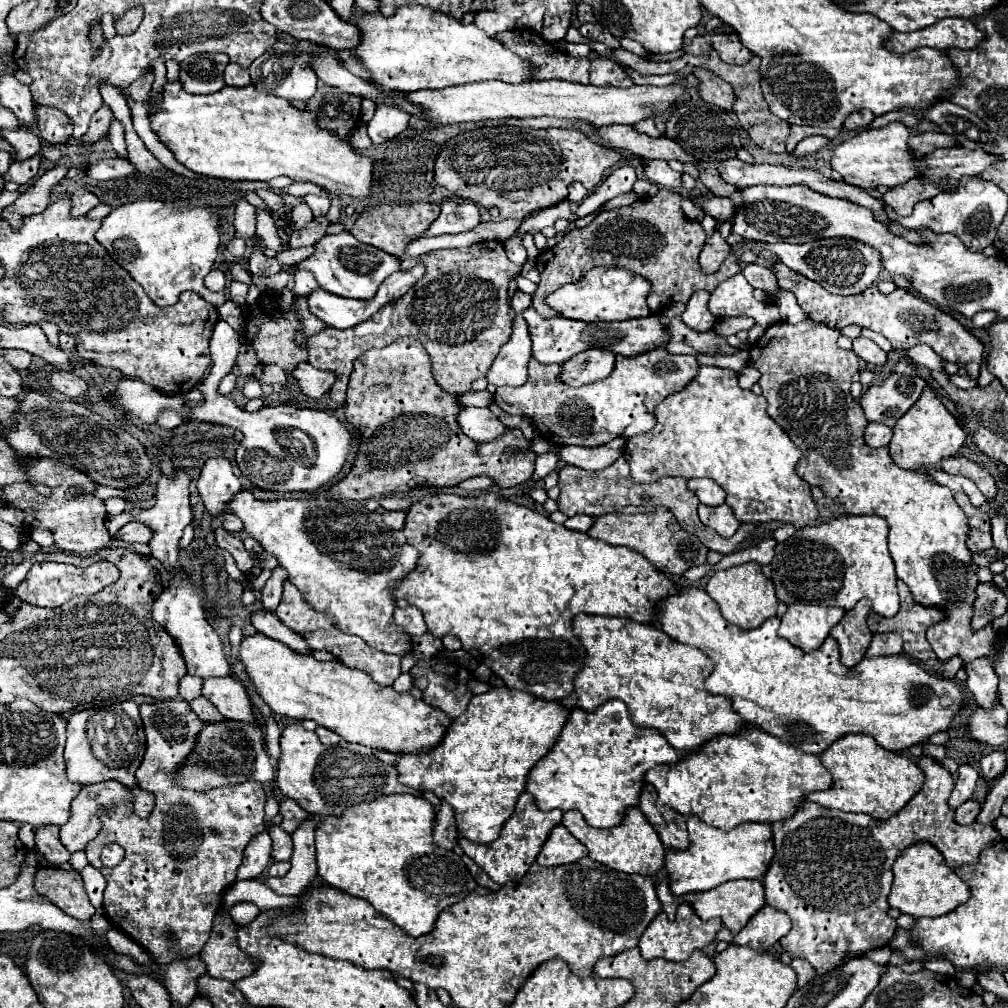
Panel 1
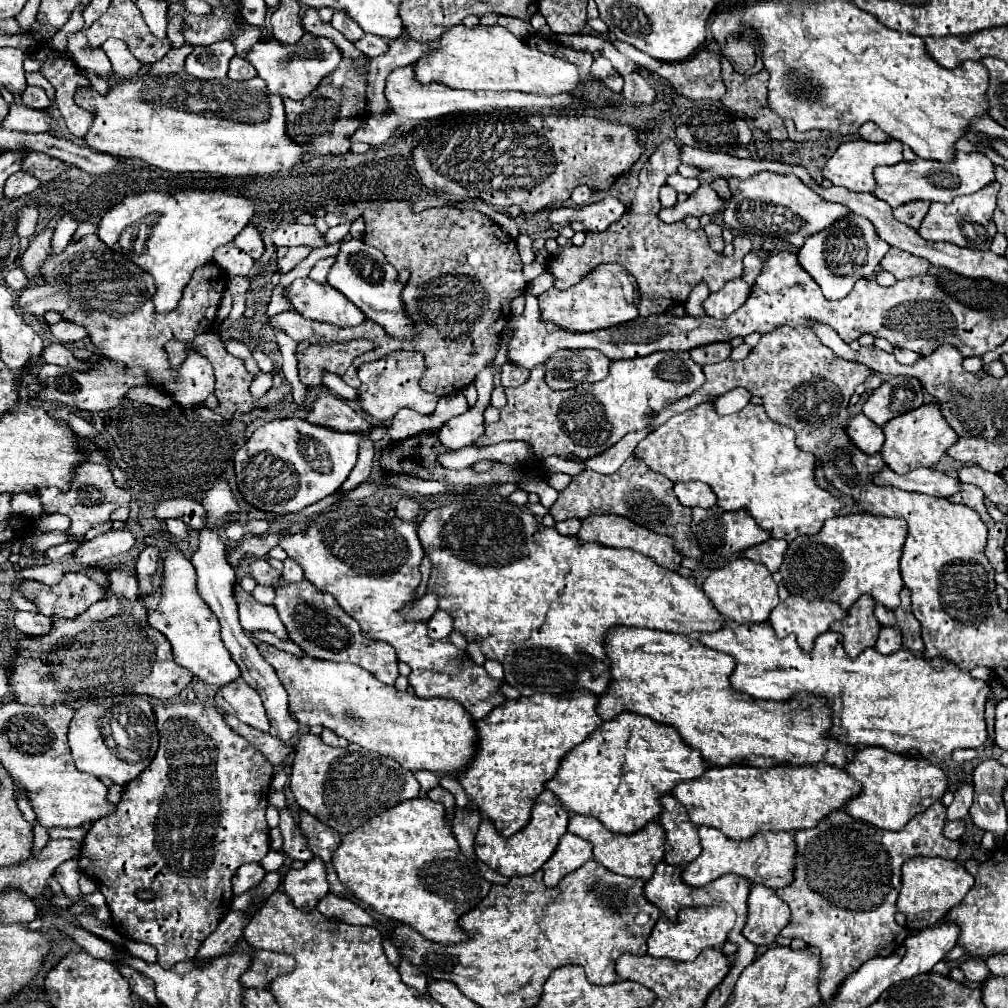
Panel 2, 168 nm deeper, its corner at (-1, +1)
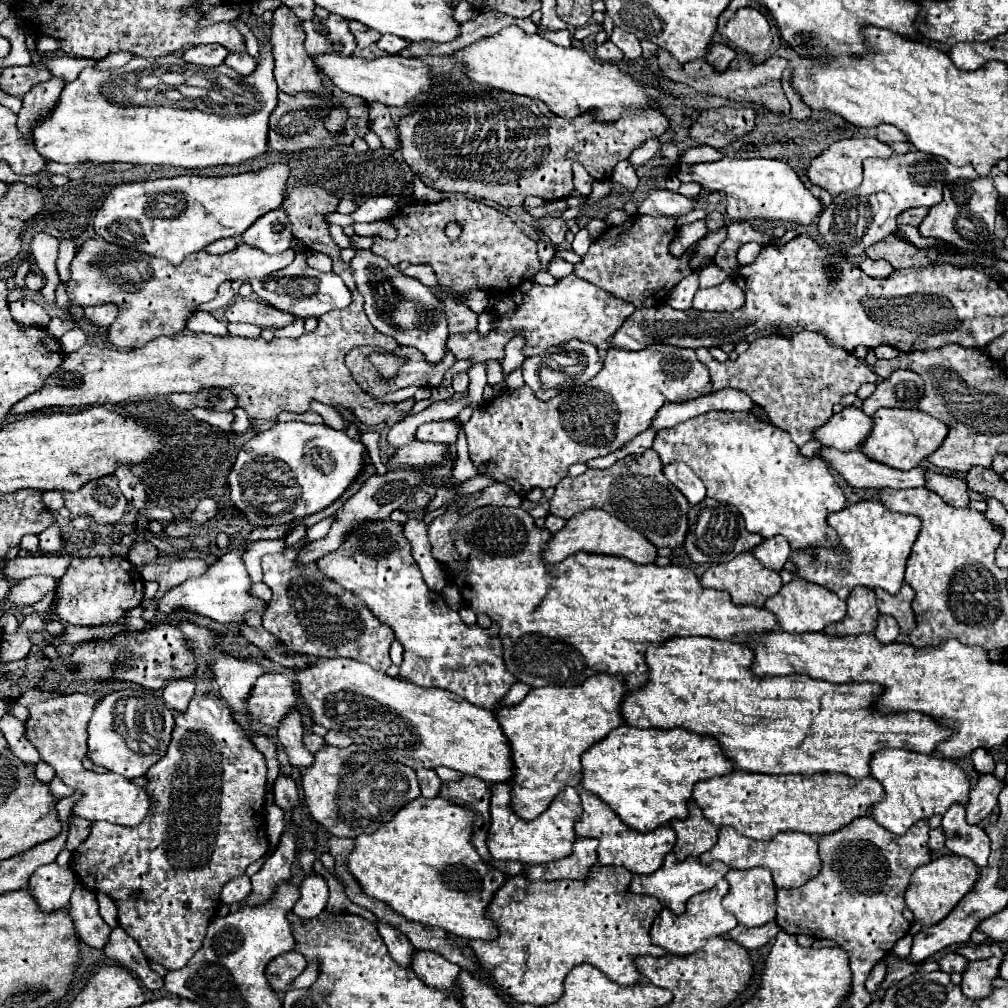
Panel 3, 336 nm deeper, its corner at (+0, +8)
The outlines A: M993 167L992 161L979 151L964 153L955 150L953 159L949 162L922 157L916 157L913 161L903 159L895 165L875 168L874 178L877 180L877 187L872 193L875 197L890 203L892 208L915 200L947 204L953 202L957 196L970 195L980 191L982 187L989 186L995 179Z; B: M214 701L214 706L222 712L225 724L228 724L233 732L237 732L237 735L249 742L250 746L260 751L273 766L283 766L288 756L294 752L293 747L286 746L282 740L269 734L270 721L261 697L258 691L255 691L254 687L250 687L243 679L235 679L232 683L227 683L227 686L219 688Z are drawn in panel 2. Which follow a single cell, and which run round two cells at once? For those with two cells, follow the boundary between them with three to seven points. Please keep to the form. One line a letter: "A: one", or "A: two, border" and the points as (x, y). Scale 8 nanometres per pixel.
A: one
B: two, border (222, 712), (233, 714), (243, 722), (268, 732)

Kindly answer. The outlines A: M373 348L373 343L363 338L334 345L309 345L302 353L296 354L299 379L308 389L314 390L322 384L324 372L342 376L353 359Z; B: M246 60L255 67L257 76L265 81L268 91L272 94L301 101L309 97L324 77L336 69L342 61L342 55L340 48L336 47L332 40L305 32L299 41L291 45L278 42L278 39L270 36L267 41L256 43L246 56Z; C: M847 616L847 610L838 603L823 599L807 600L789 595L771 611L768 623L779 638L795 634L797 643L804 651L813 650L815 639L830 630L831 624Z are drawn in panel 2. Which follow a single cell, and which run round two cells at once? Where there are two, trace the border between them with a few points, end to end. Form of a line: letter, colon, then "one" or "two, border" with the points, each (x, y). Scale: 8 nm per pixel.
A: one
B: one
C: one

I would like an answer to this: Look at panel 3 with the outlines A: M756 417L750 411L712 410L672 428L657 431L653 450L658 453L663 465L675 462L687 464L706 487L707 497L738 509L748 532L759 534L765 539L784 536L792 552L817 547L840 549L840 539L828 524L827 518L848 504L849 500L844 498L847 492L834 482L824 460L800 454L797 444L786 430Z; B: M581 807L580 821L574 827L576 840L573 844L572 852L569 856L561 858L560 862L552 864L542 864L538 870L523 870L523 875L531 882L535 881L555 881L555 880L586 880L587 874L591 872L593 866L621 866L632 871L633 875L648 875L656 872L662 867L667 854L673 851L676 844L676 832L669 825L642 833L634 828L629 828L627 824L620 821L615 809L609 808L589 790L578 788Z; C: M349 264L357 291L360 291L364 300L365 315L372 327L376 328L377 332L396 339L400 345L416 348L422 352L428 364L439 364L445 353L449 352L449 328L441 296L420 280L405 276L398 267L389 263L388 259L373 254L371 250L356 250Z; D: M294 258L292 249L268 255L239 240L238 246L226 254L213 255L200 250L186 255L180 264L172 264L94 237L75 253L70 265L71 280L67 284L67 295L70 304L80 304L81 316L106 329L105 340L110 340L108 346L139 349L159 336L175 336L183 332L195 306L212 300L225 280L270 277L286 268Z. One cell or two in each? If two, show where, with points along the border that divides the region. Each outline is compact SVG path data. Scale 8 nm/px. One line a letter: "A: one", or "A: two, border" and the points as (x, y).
A: one
B: two, border (577, 837), (591, 837), (598, 843), (596, 855), (599, 864)
C: one
D: two, border (80, 308), (112, 302), (118, 309), (118, 312), (107, 330)

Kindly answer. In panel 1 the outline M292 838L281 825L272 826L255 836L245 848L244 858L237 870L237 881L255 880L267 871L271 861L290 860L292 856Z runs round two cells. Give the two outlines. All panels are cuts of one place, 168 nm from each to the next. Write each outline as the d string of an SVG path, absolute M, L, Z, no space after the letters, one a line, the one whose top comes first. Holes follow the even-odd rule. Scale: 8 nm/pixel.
M281 825L272 826L270 829L267 829L267 831L273 842L271 853L273 861L289 861L293 850L293 842L290 834L287 834L285 830L282 829Z
M267 830L255 836L255 839L245 848L243 862L237 870L237 881L255 880L262 876L273 861L272 848L273 842Z

